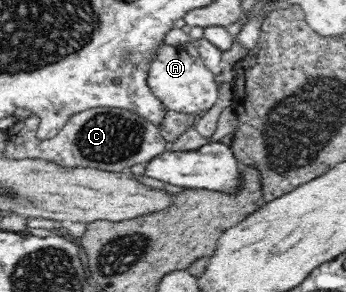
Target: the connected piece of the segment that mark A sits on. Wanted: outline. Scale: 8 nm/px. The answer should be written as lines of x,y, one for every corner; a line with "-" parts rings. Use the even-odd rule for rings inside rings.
162,45
147,72
146,84
167,111
200,116
216,104
218,87
215,75
206,67
205,61
190,49
180,45

